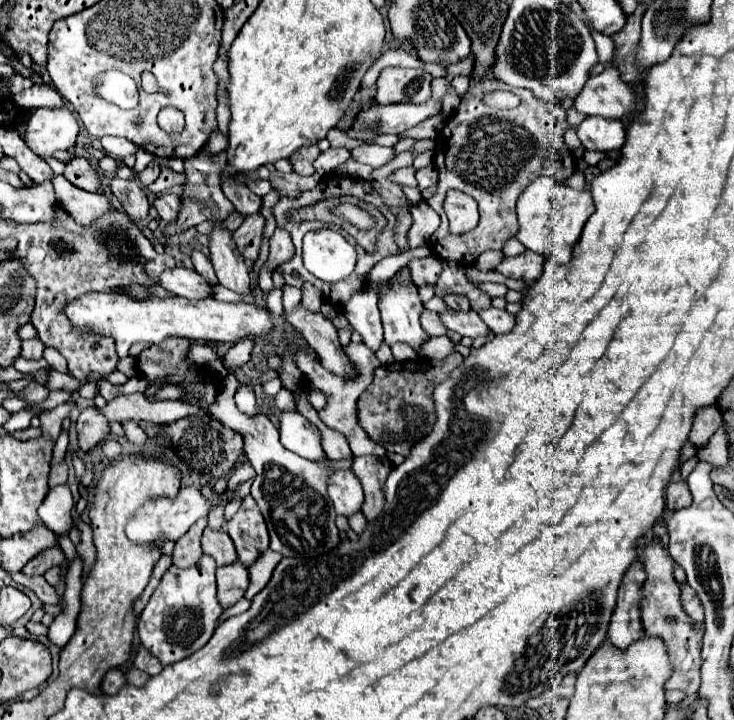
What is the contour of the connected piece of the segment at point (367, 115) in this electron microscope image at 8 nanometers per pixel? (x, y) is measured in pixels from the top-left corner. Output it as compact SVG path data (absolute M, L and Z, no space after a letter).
M427 101L421 105L413 103L397 103L397 105L379 105L371 103L367 109L361 109L353 119L353 129L359 131L375 131L377 135L393 133L399 135L417 123L425 121L431 115L437 115L441 105L435 101Z

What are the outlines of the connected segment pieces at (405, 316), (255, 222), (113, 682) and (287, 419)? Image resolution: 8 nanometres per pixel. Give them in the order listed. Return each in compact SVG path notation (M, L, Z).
M389 281L381 287L381 321L385 329L385 343L407 343L413 347L413 351L421 351L421 345L425 345L431 337L421 327L421 313L423 303L417 295L417 287L389 287Z
M255 213L255 215L245 215L241 227L233 233L233 243L237 245L239 253L249 261L255 261L259 255L263 227L265 227L265 217L261 213Z
M111 669L105 679L103 679L103 693L107 695L115 695L115 691L123 689L127 685L127 679L125 679L125 671L123 669Z
M281 413L281 443L303 459L321 461L325 451L321 447L321 431L301 413Z

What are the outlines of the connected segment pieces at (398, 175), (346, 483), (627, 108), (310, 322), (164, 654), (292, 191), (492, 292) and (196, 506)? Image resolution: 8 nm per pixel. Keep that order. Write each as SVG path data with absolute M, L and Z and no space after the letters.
M411 165L411 167L403 167L403 169L397 169L397 171L391 173L391 181L393 181L393 183L405 183L405 185L417 187L415 173L417 173L417 169L415 169L413 165Z
M349 469L335 471L329 481L329 497L335 505L337 515L351 517L363 507L363 487Z
M609 65L601 75L587 81L575 97L575 109L605 119L629 119L637 109L637 93L621 81L619 69Z
M299 305L293 315L287 315L287 321L303 333L305 341L317 353L321 365L327 371L349 379L359 377L359 373L355 373L355 367L351 365L351 359L339 343L337 329L321 313L309 313L303 305Z
M207 555L193 567L169 567L163 575L159 587L151 595L147 607L139 615L137 633L141 645L151 651L163 667L173 665L195 651L199 651L213 635L217 627L217 617L223 613L217 601L217 587L215 587L215 561Z
M275 167L269 169L269 171L271 171L271 177L269 177L271 185L277 187L281 191L281 195L287 195L287 197L295 197L301 191L313 189L321 179L319 173L313 173L309 177L301 177L295 171L293 173L279 173L279 171L275 171Z
M475 283L483 293L487 293L489 297L505 297L507 287L499 285L499 283Z
M181 487L179 495L175 499L155 499L151 503L147 503L145 507L141 507L135 517L127 523L127 537L135 543L147 543L147 541L155 541L157 537L169 539L169 541L177 541L183 533L187 533L187 529L201 517L205 517L209 511L209 501L201 495L201 491L197 491L195 487Z

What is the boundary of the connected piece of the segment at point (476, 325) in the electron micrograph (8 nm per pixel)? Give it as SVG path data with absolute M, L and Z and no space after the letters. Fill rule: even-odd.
M449 309L449 311L441 313L441 319L443 319L447 329L457 331L463 337L475 339L475 337L483 335L483 337L491 339L491 329L487 329L485 321L481 321L481 317L473 309L471 311L453 311L453 309Z

